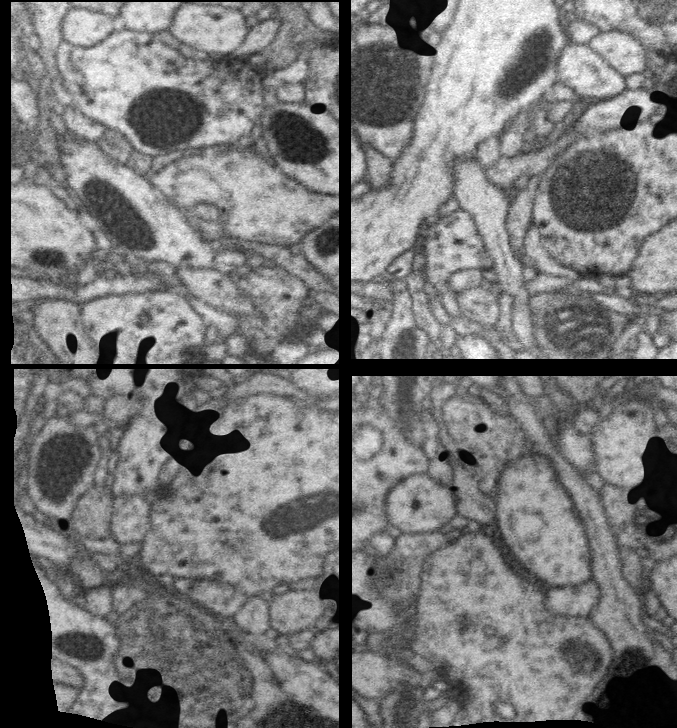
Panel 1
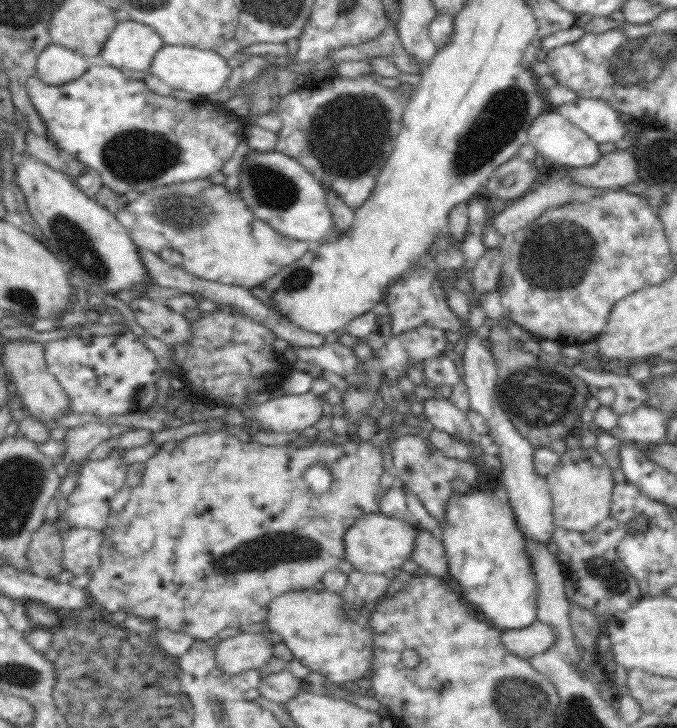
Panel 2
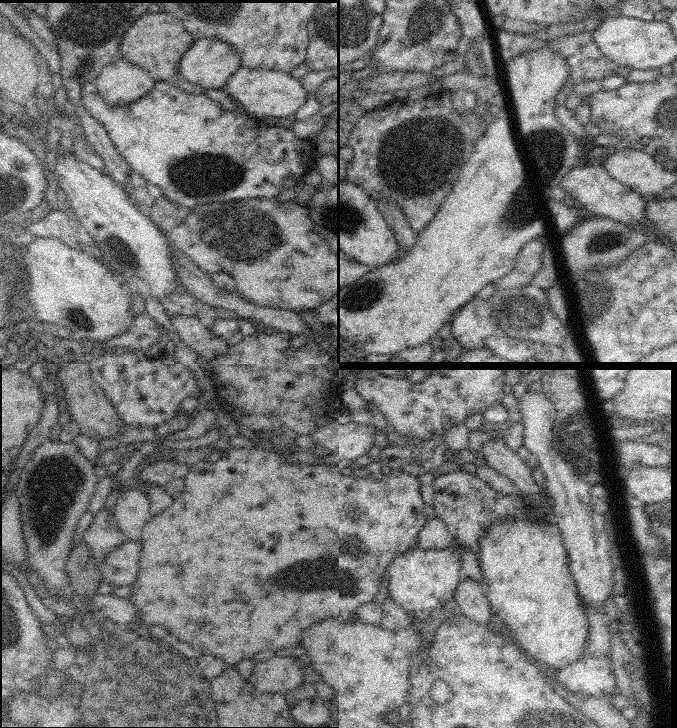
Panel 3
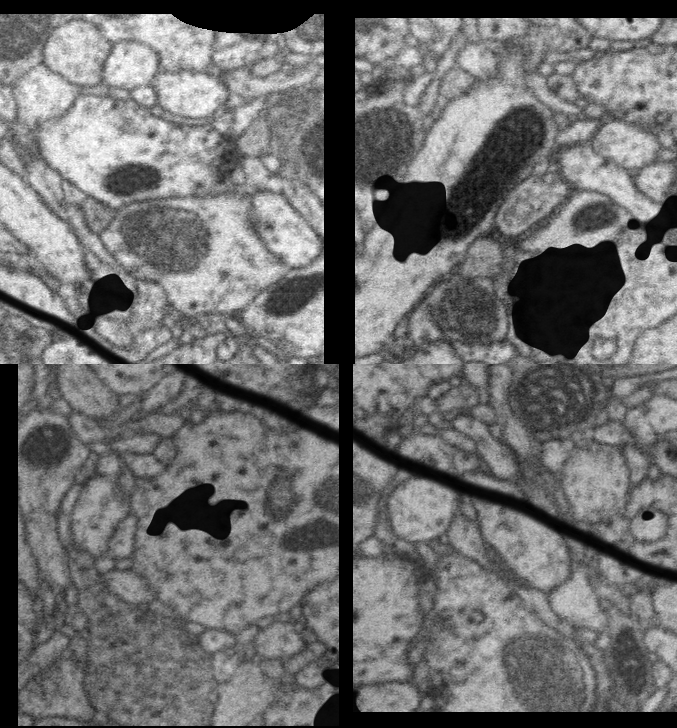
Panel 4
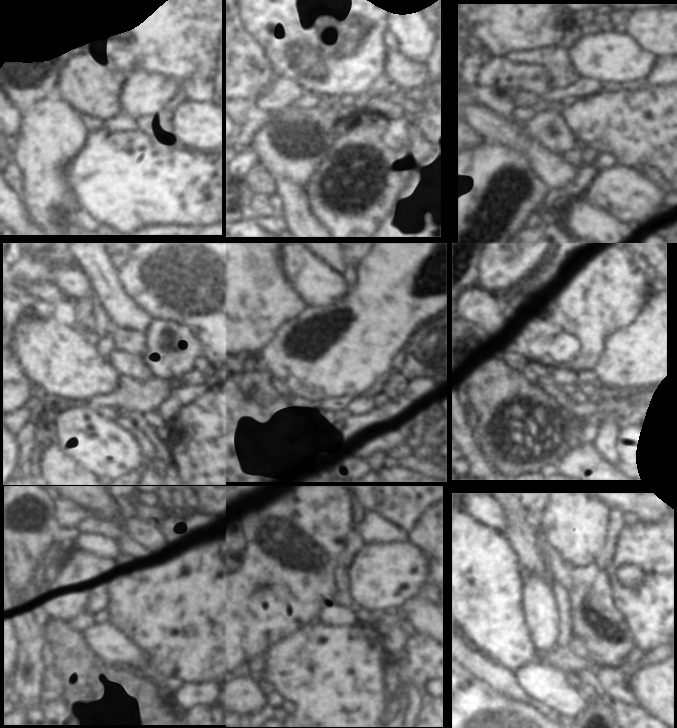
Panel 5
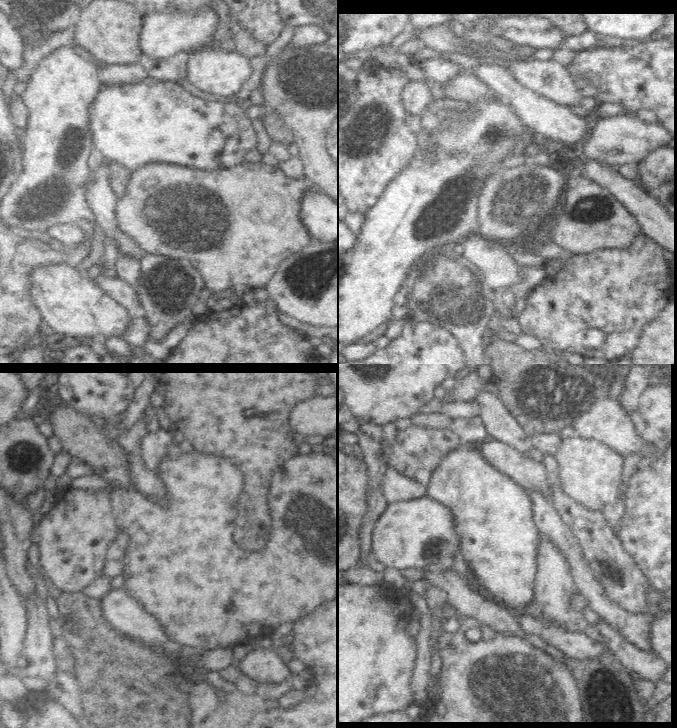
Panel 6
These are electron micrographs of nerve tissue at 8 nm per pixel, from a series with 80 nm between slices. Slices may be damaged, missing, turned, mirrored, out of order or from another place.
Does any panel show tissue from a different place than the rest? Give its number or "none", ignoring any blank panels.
none

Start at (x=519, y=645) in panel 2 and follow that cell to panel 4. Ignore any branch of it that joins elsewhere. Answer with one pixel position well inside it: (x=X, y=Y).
(x=576, y=602)

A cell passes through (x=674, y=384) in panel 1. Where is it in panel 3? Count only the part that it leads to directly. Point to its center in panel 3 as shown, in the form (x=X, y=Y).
(x=654, y=484)

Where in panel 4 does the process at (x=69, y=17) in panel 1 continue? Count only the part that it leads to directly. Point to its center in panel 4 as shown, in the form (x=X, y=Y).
(x=40, y=96)

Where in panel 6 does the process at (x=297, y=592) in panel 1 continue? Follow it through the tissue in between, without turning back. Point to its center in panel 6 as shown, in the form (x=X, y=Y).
(x=264, y=666)

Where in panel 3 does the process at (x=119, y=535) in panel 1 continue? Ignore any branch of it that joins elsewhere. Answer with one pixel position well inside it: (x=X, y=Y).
(x=122, y=569)

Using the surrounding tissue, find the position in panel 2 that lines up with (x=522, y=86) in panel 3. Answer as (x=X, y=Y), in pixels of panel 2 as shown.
(x=484, y=43)

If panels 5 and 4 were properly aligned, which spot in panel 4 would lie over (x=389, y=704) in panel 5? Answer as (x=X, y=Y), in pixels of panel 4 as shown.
(x=431, y=636)

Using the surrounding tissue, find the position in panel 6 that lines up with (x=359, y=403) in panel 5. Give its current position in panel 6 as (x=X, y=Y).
(x=354, y=348)

